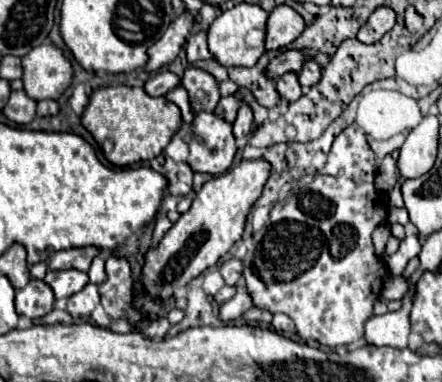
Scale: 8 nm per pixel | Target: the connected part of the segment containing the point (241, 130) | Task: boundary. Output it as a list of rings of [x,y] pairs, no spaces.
[[[242,104],[238,108],[238,116],[236,116],[232,128],[234,128],[234,136],[236,138],[250,136],[250,132],[252,132],[252,110],[250,110],[248,104]]]

